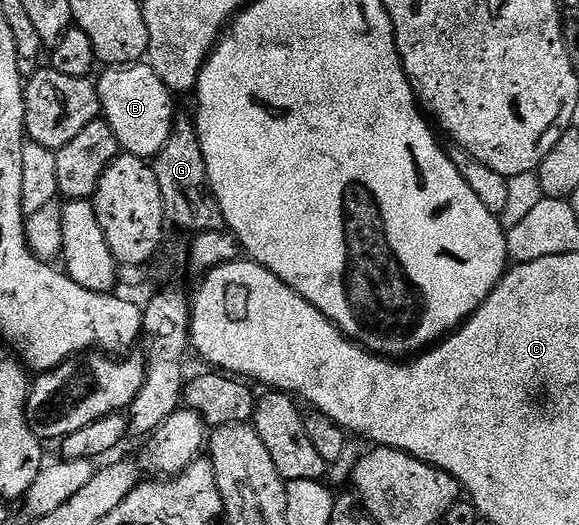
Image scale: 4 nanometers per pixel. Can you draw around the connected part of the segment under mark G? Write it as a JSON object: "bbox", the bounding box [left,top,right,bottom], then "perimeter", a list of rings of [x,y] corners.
{"bbox":[152,112,226,234],"perimeter":[[[182,112],[175,115],[173,135],[160,154],[153,159],[152,167],[159,183],[165,216],[171,227],[176,226],[180,230],[190,232],[189,234],[226,228],[223,210],[211,190],[197,125],[191,115],[189,117]]]}

